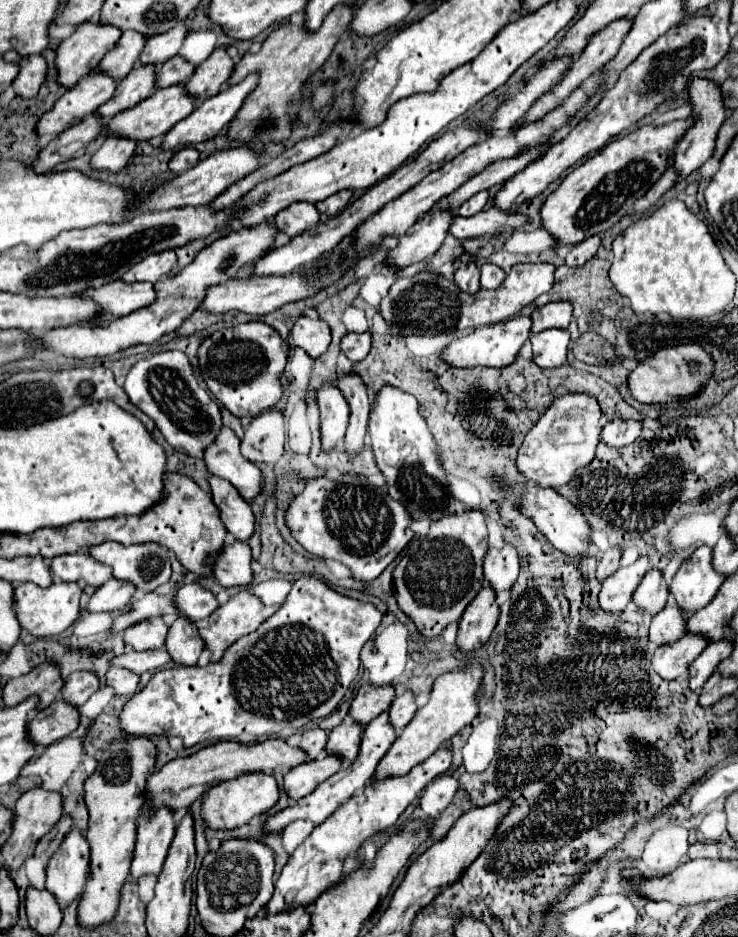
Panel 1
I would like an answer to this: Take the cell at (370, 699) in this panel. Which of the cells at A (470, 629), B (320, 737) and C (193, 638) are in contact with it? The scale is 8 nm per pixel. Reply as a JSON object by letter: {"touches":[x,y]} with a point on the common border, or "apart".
{"A":"apart","B":"apart","C":"apart"}

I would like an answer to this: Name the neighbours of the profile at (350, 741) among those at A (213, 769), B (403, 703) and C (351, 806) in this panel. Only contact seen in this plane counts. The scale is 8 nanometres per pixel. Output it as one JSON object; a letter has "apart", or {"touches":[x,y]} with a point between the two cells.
{"A":"apart","B":"apart","C":"apart"}

